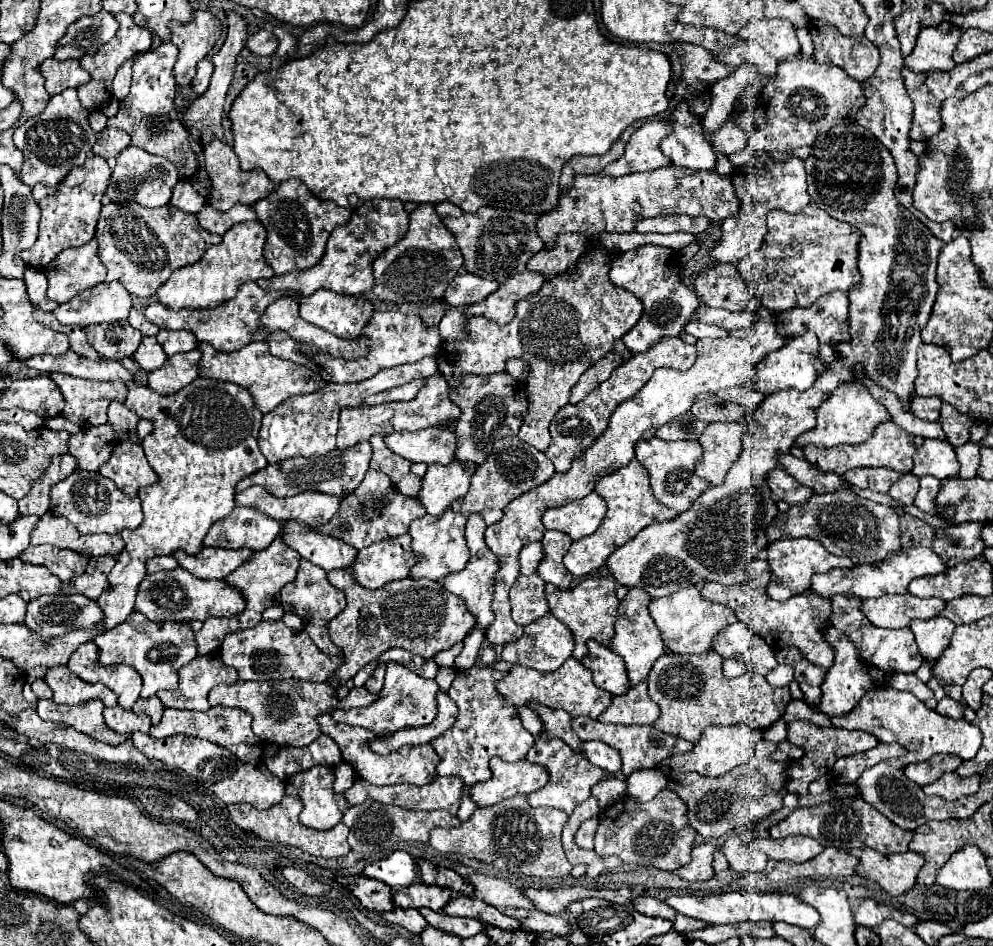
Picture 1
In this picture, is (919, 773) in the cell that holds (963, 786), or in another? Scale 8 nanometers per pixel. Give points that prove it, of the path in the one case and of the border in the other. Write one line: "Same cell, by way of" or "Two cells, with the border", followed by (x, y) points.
Two cells, with the border (922, 787), (926, 786), (928, 783), (935, 782), (935, 780), (941, 778), (943, 774), (957, 771)

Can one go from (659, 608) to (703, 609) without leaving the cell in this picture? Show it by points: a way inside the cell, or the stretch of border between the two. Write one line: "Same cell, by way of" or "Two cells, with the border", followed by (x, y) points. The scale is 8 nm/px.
Same cell, by way of (681, 608)

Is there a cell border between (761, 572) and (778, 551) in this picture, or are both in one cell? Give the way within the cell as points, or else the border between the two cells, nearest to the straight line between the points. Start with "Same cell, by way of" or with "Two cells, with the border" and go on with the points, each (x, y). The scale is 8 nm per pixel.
Two cells, with the border (764, 557), (771, 567), (771, 572), (773, 572), (771, 582), (767, 586), (767, 594), (771, 598), (785, 601), (810, 589)

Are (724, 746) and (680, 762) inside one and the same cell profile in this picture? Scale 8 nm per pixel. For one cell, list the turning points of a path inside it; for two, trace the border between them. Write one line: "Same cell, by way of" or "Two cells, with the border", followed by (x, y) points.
Same cell, by way of (723, 745), (711, 748)

